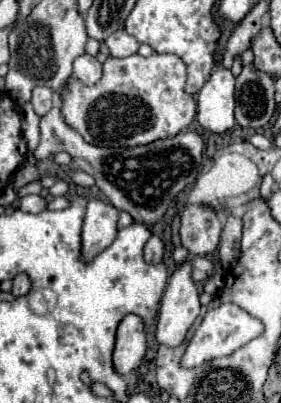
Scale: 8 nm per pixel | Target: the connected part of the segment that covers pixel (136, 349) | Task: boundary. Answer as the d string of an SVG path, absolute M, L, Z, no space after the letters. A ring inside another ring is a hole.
M126 315L116 331L116 343L112 353L114 371L126 377L132 369L142 363L146 353L146 331L138 315Z

